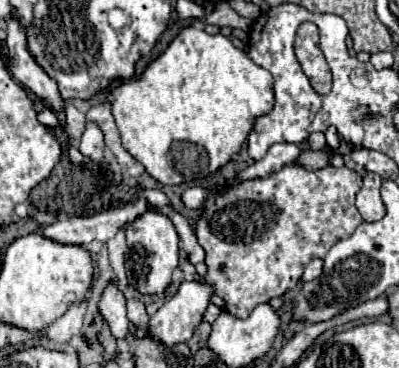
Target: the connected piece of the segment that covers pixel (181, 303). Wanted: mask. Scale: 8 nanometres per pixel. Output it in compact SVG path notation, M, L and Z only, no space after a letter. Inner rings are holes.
M184 281L178 293L166 301L148 323L148 335L164 345L186 343L202 321L214 289L202 283Z

